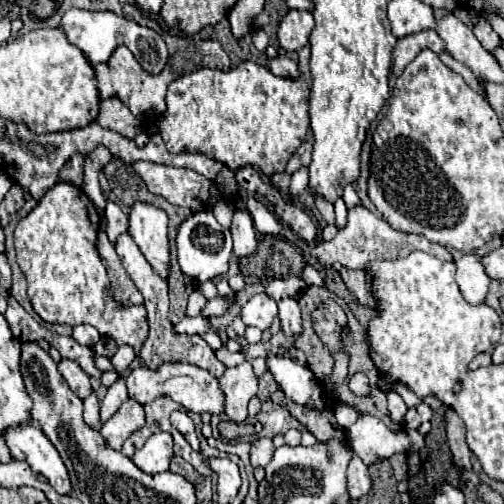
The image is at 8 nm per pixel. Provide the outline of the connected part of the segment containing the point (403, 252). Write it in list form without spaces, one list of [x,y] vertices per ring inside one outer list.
[[[355,206],[353,210],[349,210],[347,228],[339,230],[337,236],[331,242],[319,242],[313,248],[307,246],[303,252],[315,256],[319,260],[319,264],[323,264],[323,266],[333,266],[335,262],[339,262],[339,264],[343,264],[345,268],[351,268],[351,270],[365,270],[371,260],[397,260],[397,258],[405,258],[407,254],[411,254],[415,250],[423,250],[423,252],[433,254],[441,260],[453,260],[453,256],[445,248],[431,244],[425,236],[397,232],[383,218],[375,216],[367,208]]]

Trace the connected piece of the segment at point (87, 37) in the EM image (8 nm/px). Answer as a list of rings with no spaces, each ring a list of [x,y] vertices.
[[[73,8],[63,16],[61,26],[69,42],[79,46],[91,64],[107,62],[117,46],[127,46],[147,72],[157,74],[167,64],[167,44],[163,42],[163,38],[149,26],[141,26],[135,20],[129,20],[125,16],[117,16],[113,12],[87,12],[87,10]]]

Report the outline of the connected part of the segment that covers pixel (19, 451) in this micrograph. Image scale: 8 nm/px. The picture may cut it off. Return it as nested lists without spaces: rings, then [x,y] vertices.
[[[19,424],[9,428],[3,436],[15,460],[23,460],[31,466],[33,472],[43,474],[47,482],[57,490],[57,494],[71,492],[67,468],[51,440],[41,432],[39,424]]]

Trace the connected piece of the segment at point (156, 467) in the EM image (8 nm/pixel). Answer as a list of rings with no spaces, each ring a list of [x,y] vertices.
[[[169,432],[153,434],[141,450],[133,454],[133,462],[147,474],[159,474],[169,468],[173,458],[173,438]]]

